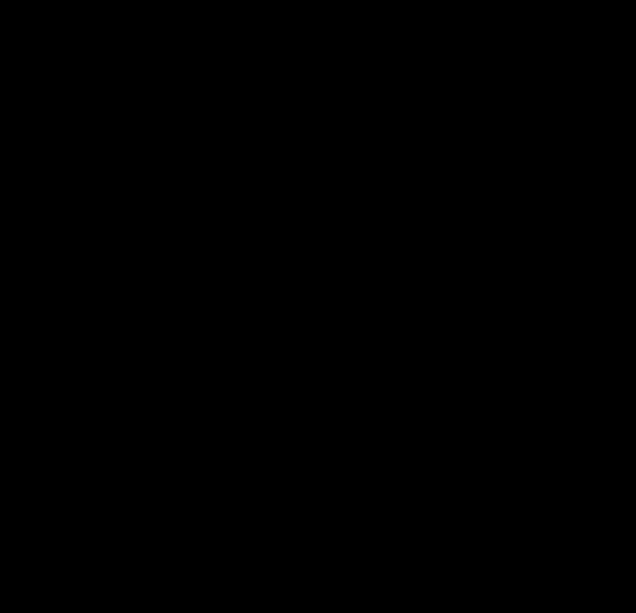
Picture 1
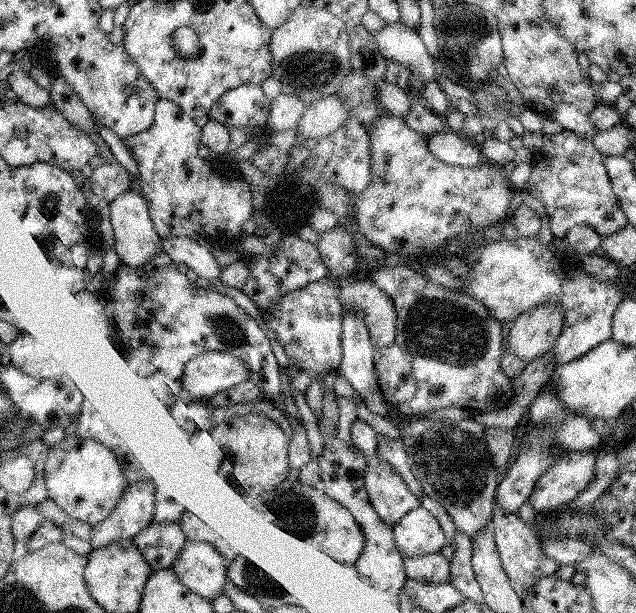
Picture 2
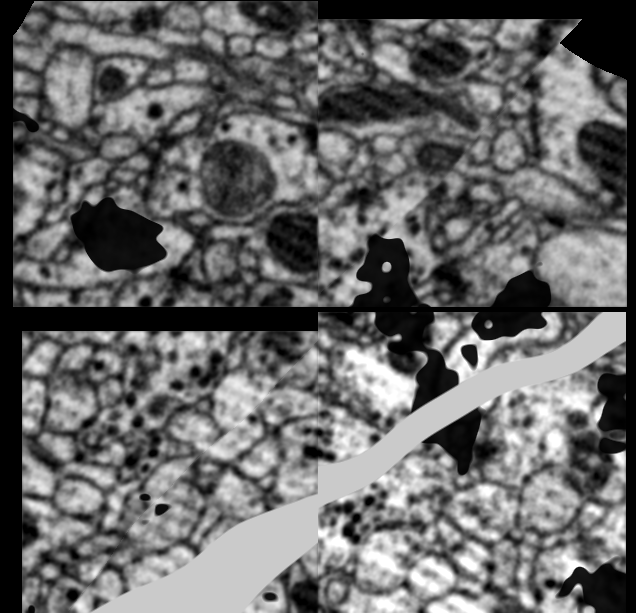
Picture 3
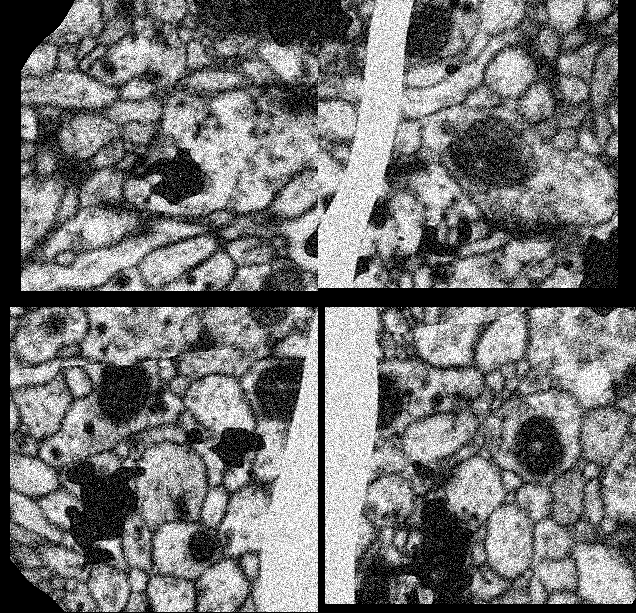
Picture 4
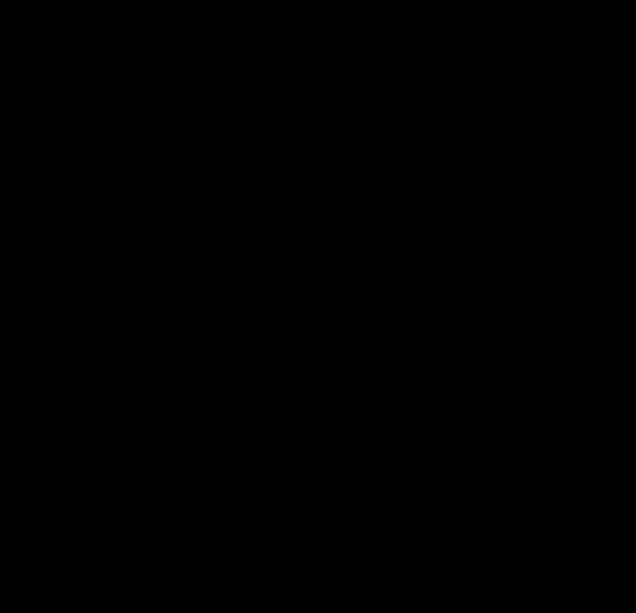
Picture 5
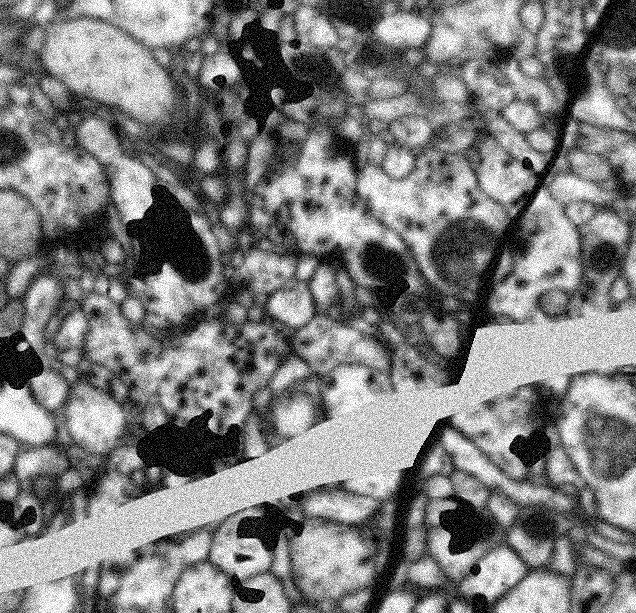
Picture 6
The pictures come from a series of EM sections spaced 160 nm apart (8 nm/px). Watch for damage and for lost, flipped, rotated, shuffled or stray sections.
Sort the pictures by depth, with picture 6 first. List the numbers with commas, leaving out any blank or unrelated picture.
6, 3, 4, 2

